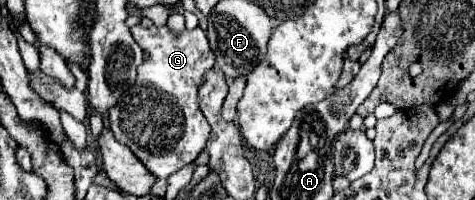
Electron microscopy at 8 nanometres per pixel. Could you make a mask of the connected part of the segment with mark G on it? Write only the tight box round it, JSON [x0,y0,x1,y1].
[109,26,215,178]

